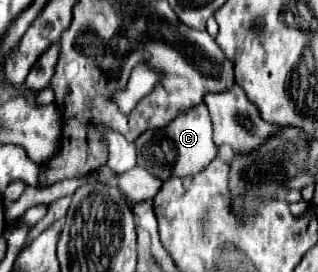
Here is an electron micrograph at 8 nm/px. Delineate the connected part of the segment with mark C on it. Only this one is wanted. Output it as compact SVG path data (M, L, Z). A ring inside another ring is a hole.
M196 105L176 115L166 127L144 131L136 139L136 153L144 155L148 163L156 165L156 177L160 177L162 181L170 177L190 177L206 169L208 163L218 155L218 149L212 141L212 123L208 109L204 105Z

